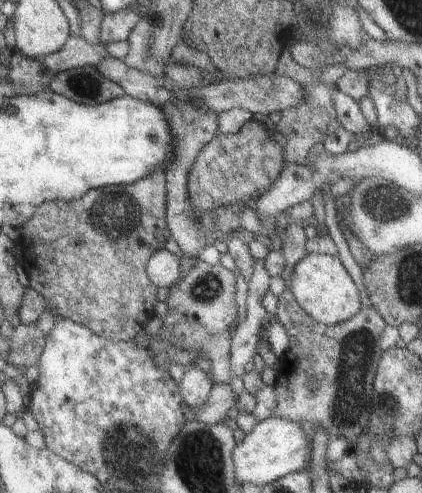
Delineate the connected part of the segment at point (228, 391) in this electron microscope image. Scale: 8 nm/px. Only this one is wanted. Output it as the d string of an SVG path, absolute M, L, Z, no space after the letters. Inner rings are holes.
M230 382L228 384L214 384L204 406L192 408L194 418L202 424L216 424L222 422L228 410L233 408L238 400L238 394L233 392Z

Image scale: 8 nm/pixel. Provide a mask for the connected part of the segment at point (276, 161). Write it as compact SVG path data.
M252 118L236 133L218 132L198 152L188 172L188 200L200 219L203 211L215 211L224 205L246 202L266 192L280 176L284 164L282 147L272 140L268 130Z

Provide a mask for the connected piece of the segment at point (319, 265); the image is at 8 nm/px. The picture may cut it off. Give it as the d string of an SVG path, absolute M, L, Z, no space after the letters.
M306 253L294 266L288 286L300 308L320 324L334 326L346 322L363 307L358 287L337 256Z

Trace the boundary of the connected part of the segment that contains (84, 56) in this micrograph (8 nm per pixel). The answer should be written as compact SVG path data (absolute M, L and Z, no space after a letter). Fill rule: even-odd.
M72 34L56 52L43 56L40 61L55 74L82 65L96 66L102 58L108 58L108 48L104 44L90 44L80 36Z

